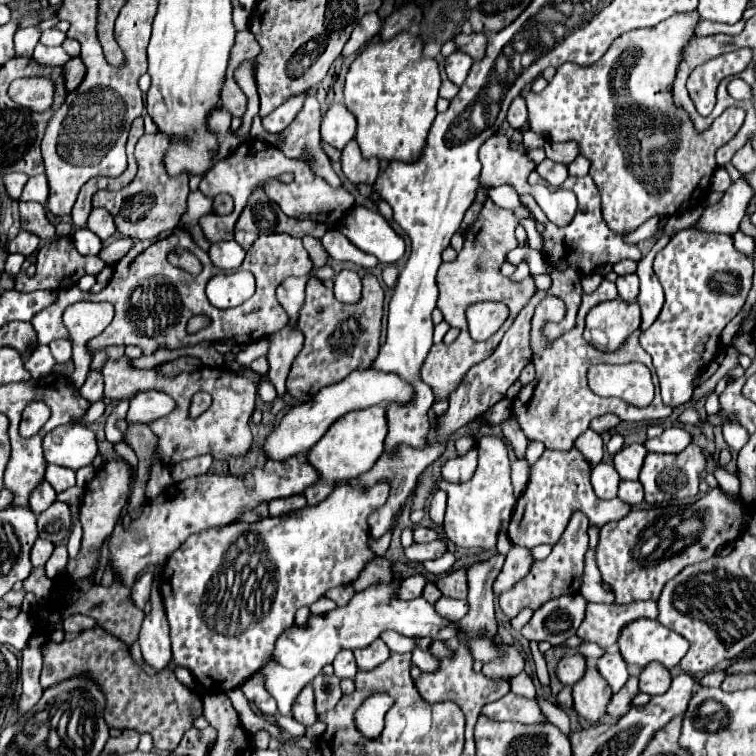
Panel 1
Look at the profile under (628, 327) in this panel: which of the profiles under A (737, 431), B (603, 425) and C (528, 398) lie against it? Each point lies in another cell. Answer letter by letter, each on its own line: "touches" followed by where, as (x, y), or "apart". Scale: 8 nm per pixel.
A: apart
B: apart
C: touches (594, 345)

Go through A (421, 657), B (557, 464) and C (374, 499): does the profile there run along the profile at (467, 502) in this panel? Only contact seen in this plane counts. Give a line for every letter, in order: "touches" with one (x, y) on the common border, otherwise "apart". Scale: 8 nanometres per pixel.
A: apart
B: touches (512, 511)
C: apart

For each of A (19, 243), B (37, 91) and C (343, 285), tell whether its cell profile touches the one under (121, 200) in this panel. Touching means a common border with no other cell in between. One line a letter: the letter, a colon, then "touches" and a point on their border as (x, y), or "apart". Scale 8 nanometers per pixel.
A: apart
B: apart
C: apart

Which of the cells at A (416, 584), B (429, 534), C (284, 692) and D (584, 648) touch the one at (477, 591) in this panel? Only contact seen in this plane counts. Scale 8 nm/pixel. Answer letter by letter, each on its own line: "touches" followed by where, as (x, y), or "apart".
A: apart
B: apart
C: touches (474, 633)
D: apart

